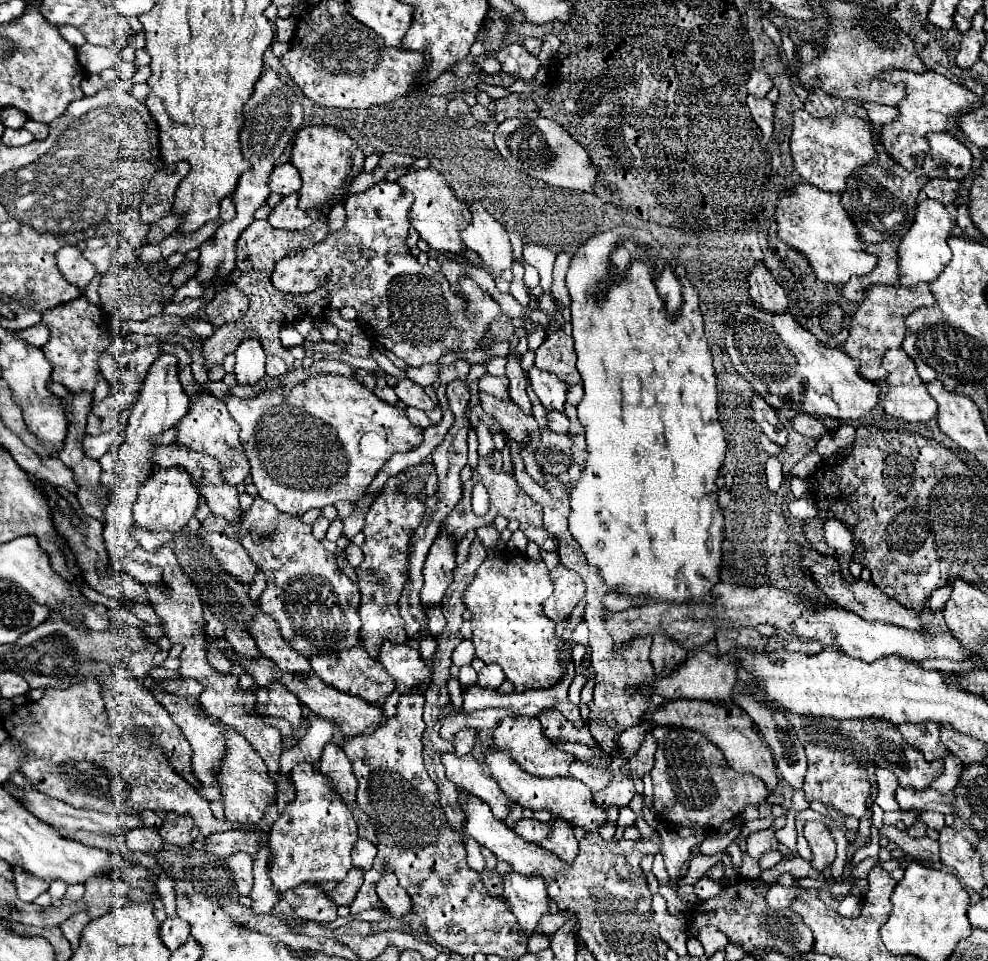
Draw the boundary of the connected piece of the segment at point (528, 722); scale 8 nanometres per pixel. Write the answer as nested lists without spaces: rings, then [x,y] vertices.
[[[504,717],[494,731],[494,747],[508,749],[522,769],[536,777],[568,777],[568,765],[574,761],[574,755],[558,751],[552,741],[544,737],[538,717]]]

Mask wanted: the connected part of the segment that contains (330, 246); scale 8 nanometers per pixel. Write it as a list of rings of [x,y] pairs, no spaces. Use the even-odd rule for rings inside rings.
[[[386,179],[364,193],[348,195],[344,201],[346,225],[334,235],[328,235],[320,245],[306,249],[302,255],[280,259],[272,273],[272,283],[280,291],[294,293],[308,293],[316,287],[324,287],[328,291],[326,311],[354,307],[358,313],[358,325],[370,339],[392,351],[408,367],[422,367],[426,363],[436,363],[448,351],[478,349],[490,325],[500,319],[502,309],[482,287],[478,287],[468,277],[460,283],[462,295],[454,293],[450,289],[450,283],[422,283],[426,281],[422,273],[424,267],[418,263],[418,259],[410,253],[410,247],[406,245],[410,229],[408,209],[412,201],[414,197],[406,189]]]

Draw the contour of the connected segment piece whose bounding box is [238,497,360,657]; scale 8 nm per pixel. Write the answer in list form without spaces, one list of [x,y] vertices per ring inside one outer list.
[[[256,497],[250,511],[240,511],[238,515],[238,541],[250,553],[254,563],[266,575],[266,591],[260,597],[260,609],[274,615],[280,625],[282,637],[294,647],[294,651],[310,657],[322,651],[340,651],[358,645],[360,641],[360,617],[358,587],[338,569],[336,555],[328,553],[324,545],[312,535],[312,525],[304,523],[298,515],[284,515],[272,503]]]

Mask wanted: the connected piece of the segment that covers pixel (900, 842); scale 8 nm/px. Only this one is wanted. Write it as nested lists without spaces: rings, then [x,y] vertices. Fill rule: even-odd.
[[[882,825],[880,827],[880,837],[888,837],[890,843],[896,845],[898,851],[922,861],[930,861],[930,863],[938,863],[940,855],[938,855],[938,843],[930,837],[922,837],[922,839],[914,839],[910,837],[906,831],[900,831],[894,825]]]

